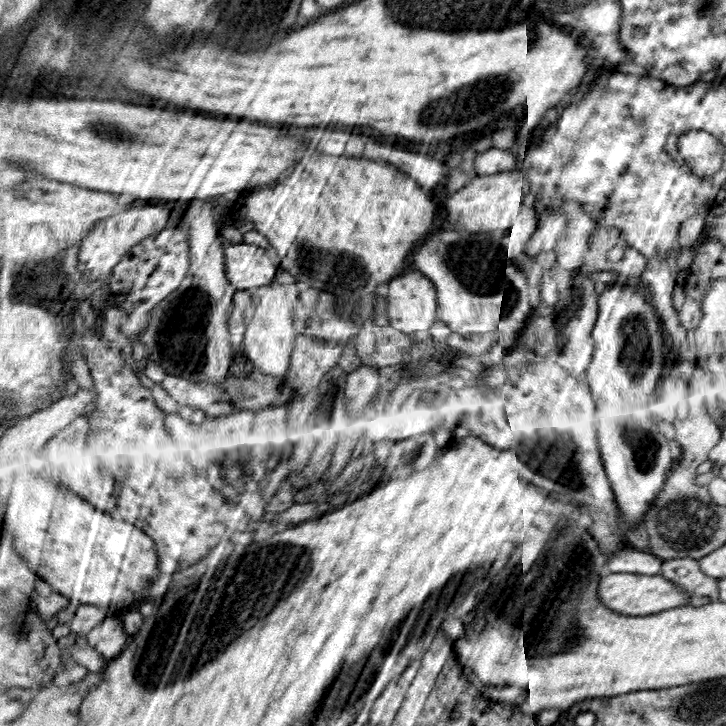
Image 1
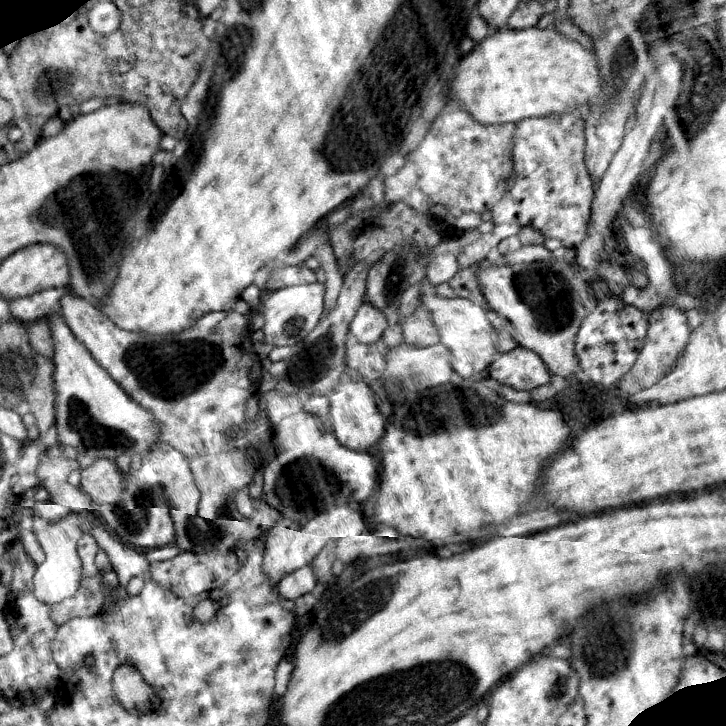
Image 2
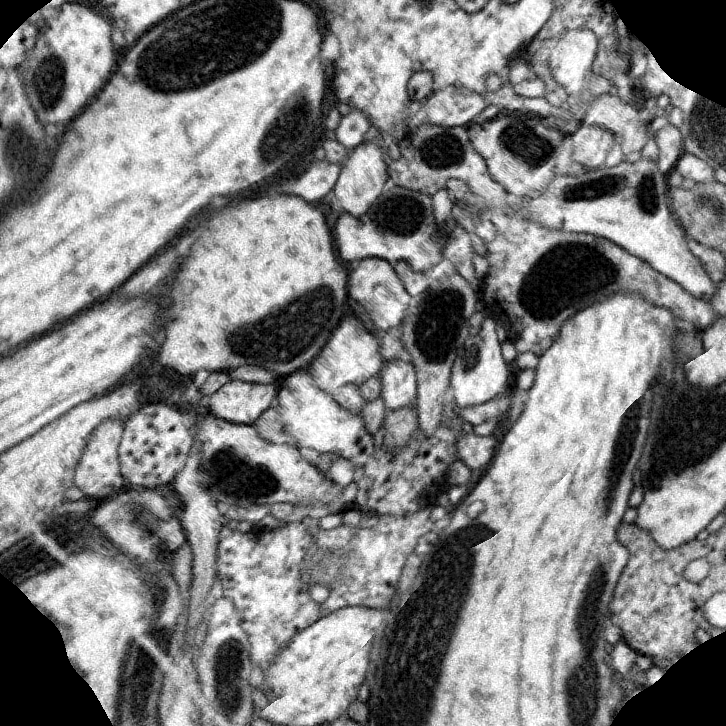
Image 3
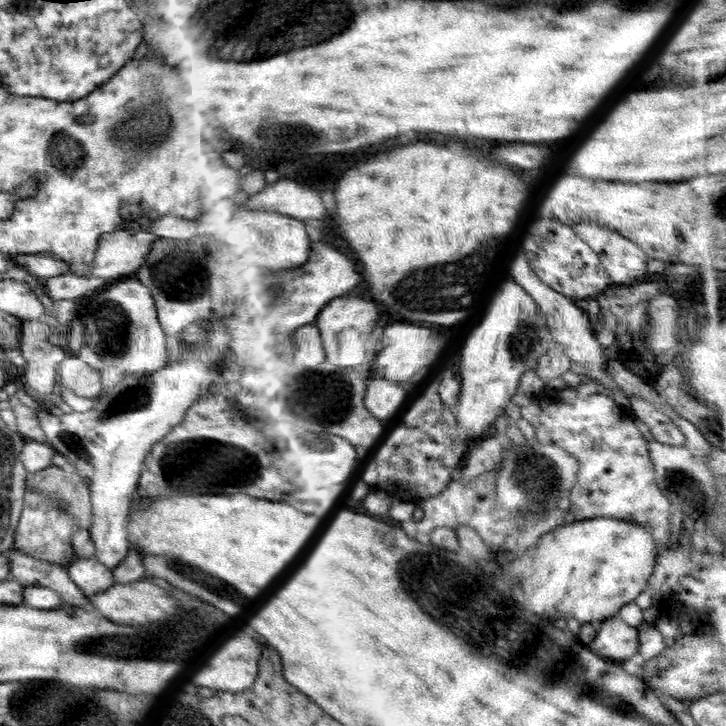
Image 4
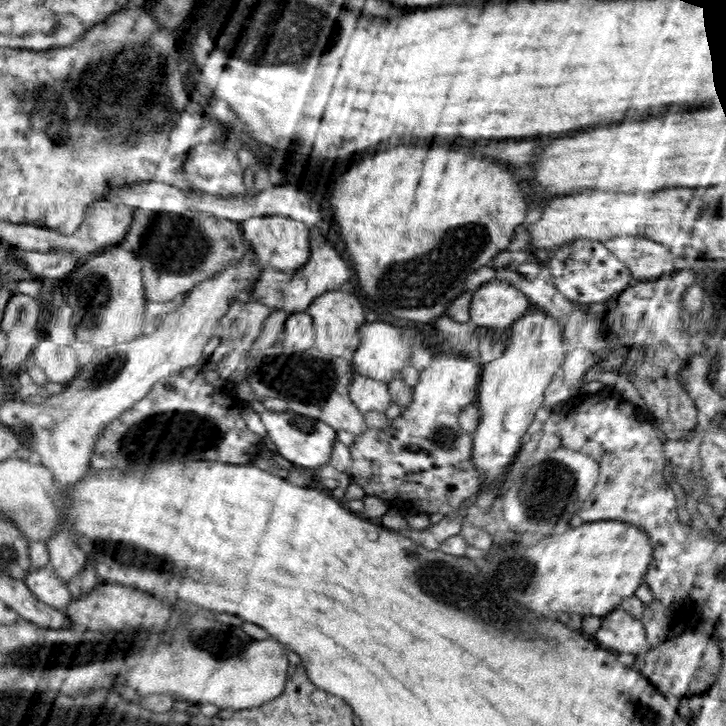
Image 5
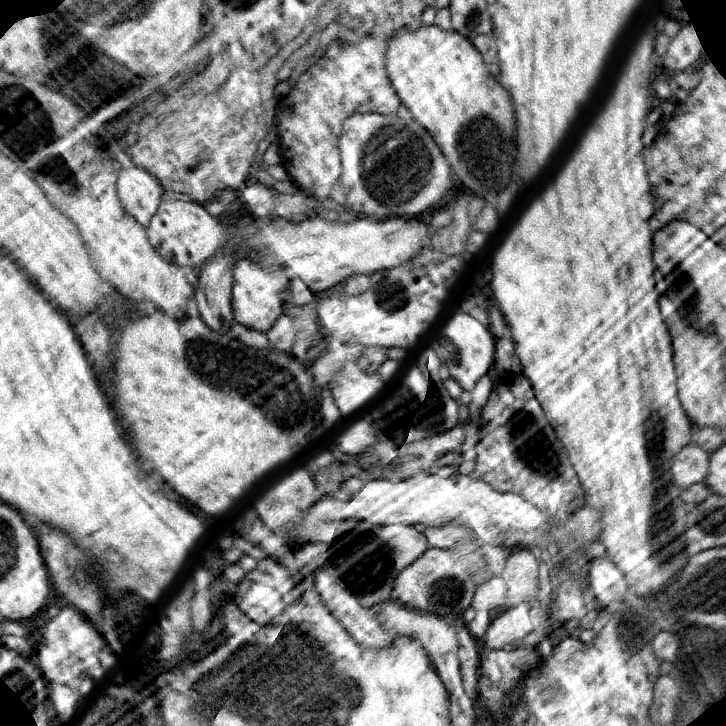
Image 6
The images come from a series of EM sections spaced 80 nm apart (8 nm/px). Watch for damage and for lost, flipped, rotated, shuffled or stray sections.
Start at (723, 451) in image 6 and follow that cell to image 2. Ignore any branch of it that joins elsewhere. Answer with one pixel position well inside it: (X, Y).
(33, 308)

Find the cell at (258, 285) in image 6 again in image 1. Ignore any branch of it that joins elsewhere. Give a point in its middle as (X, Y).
(247, 267)

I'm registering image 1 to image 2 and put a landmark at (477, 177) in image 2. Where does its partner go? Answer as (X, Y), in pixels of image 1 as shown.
(174, 491)

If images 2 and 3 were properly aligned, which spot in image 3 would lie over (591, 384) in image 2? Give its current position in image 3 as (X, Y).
(160, 405)

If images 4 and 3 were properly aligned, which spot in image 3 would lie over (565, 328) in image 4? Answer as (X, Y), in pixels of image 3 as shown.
(201, 491)

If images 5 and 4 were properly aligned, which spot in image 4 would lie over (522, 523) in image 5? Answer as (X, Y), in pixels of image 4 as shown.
(511, 517)

